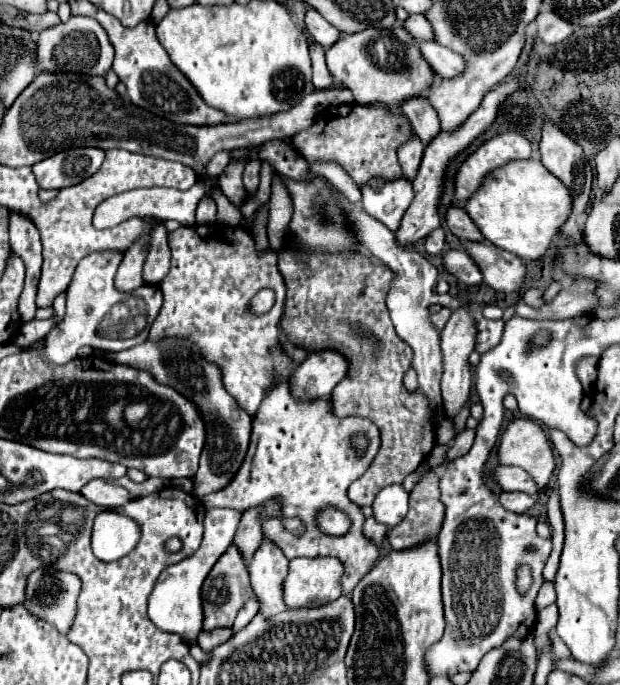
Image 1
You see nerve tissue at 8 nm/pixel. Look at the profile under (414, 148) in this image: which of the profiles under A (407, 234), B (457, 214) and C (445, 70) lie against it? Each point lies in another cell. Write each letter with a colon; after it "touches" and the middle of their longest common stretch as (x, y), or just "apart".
A: touches (420, 162)
B: apart
C: apart

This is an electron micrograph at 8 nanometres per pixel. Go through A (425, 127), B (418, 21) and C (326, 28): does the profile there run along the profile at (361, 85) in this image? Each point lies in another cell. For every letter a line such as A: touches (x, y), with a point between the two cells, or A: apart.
A: touches (410, 97)
B: touches (409, 33)
C: touches (335, 42)

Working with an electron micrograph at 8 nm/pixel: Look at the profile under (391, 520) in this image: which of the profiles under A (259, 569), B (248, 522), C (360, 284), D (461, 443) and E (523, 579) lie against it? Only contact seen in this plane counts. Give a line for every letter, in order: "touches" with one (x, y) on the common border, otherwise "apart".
A: apart
B: apart
C: touches (383, 488)
D: apart
E: apart

